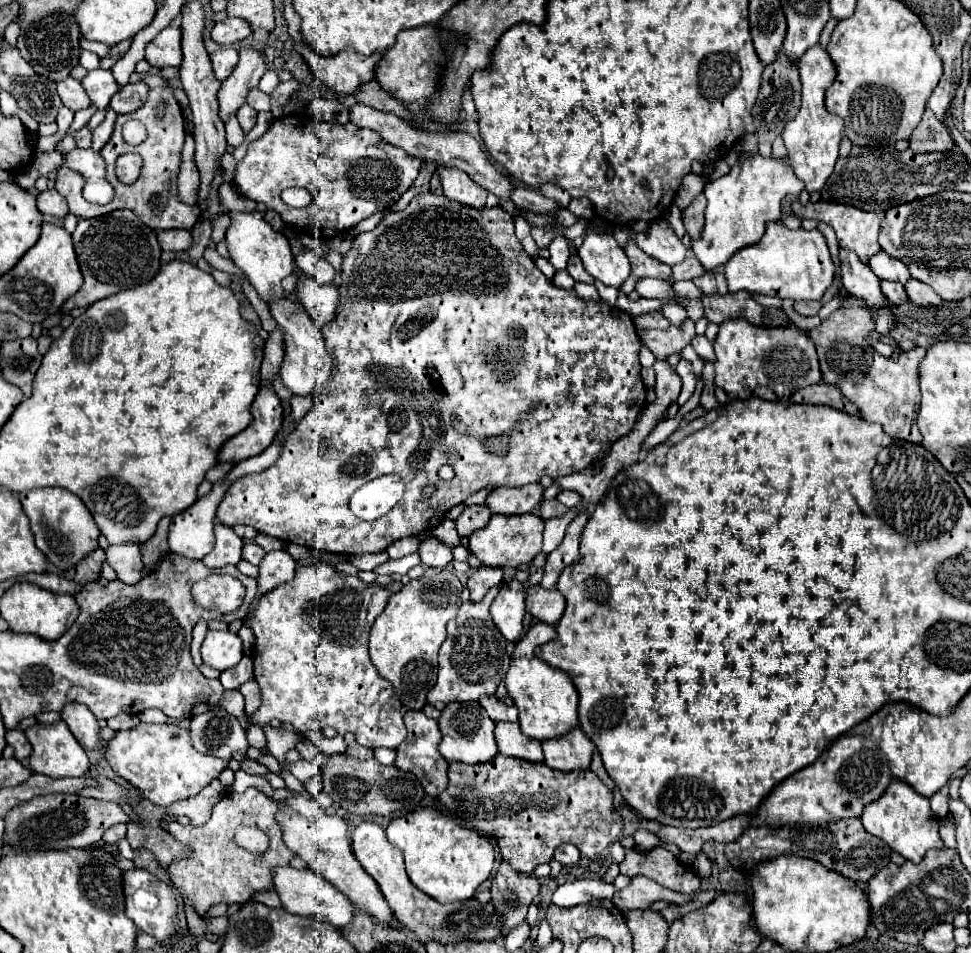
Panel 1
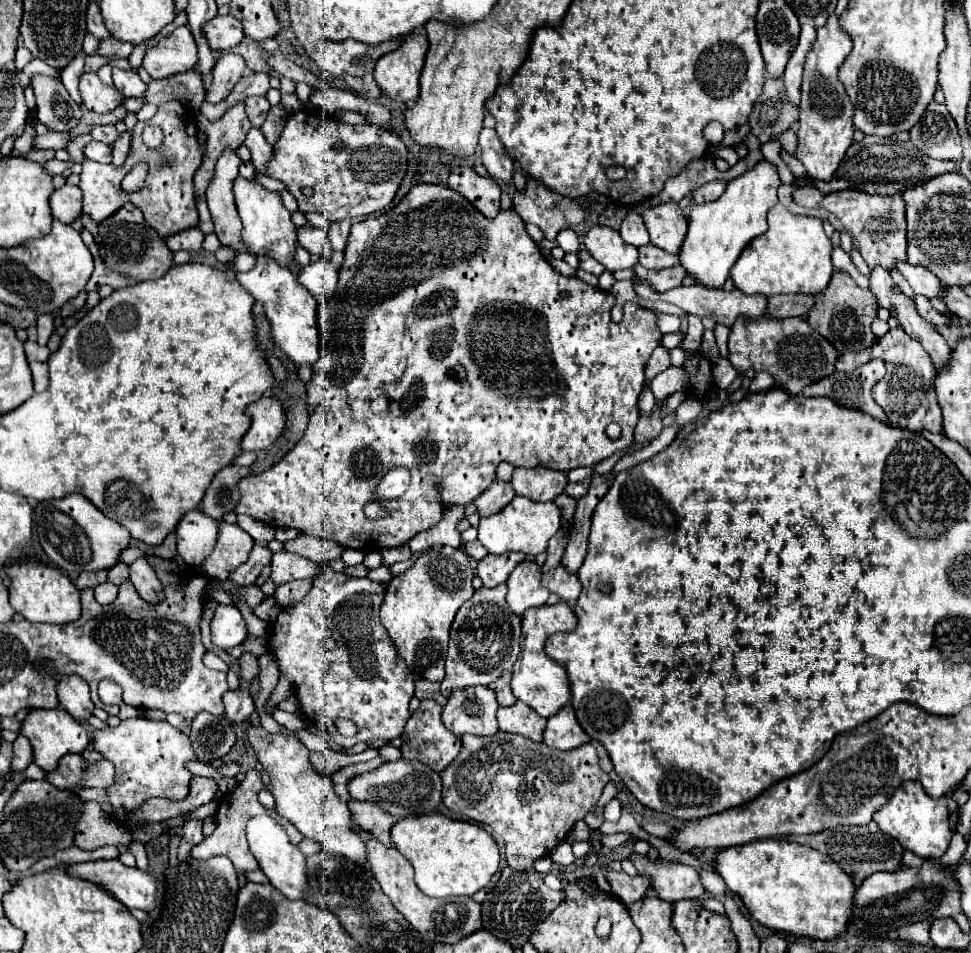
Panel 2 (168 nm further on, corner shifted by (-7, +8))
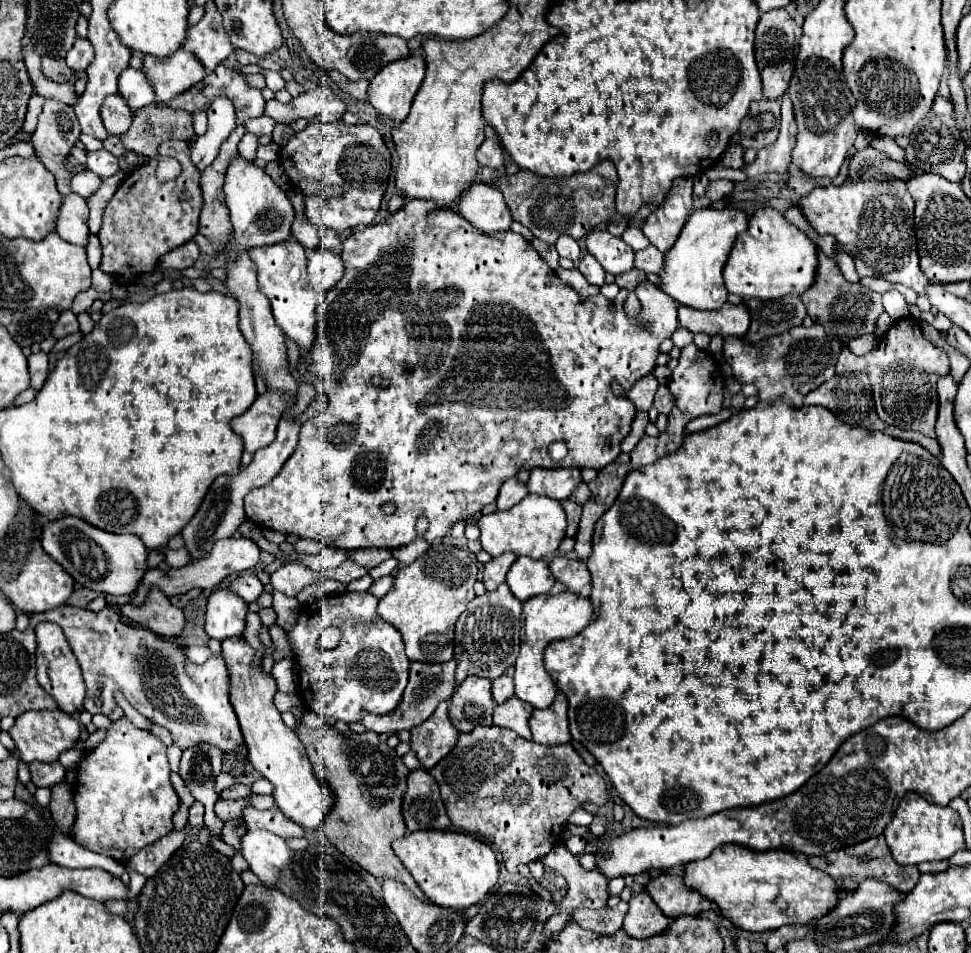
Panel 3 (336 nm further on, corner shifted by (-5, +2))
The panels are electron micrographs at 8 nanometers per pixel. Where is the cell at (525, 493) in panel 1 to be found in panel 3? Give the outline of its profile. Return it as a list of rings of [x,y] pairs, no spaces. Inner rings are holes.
[[[533,468],[527,488],[533,494],[565,500],[581,482],[583,480],[579,468],[547,468],[547,470]]]

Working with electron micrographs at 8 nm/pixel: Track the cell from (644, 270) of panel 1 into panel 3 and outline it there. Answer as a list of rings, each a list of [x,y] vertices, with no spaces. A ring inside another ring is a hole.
[[[647,246],[645,250],[635,252],[635,268],[647,274],[659,274],[663,270],[663,254],[655,246]]]

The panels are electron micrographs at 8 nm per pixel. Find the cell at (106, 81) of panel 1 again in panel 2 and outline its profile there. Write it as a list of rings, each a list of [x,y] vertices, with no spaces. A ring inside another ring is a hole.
[[[113,68],[113,84],[125,98],[139,98],[145,92],[145,82],[133,70]]]

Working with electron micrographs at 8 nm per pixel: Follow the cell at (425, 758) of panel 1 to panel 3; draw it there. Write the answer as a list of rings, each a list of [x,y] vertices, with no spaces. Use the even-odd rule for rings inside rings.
[[[443,702],[421,726],[411,730],[411,750],[417,752],[423,768],[429,770],[451,752],[457,736],[459,732],[449,720],[447,702]]]

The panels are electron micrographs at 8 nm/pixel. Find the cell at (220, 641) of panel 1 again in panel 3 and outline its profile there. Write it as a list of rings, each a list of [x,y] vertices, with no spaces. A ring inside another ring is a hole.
[[[217,588],[211,592],[205,614],[205,632],[209,638],[225,640],[241,636],[245,628],[247,602],[229,588]]]

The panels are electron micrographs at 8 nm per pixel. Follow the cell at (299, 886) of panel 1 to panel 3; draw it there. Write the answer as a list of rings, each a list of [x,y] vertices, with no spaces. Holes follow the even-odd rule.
[[[249,830],[241,836],[239,850],[247,860],[249,868],[263,880],[265,886],[273,888],[281,868],[289,862],[291,850],[281,836],[269,830]]]

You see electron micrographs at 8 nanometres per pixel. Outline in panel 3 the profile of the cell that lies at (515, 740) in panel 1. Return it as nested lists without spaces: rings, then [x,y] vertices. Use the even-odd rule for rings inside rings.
[[[511,696],[511,700],[505,700],[503,704],[495,706],[493,714],[493,724],[511,728],[515,730],[521,738],[531,740],[531,730],[529,730],[529,718],[531,718],[531,704],[519,700],[517,696]]]

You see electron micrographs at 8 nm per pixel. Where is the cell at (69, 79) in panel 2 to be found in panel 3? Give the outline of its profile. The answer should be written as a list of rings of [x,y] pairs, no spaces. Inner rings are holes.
[[[77,38],[73,48],[65,56],[71,70],[85,70],[93,60],[93,48],[87,38]]]

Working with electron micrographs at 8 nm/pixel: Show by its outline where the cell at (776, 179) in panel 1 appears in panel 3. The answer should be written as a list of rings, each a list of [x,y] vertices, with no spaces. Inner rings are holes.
[[[695,210],[685,228],[681,230],[677,242],[665,252],[665,266],[659,274],[659,290],[671,296],[679,306],[689,306],[695,310],[717,310],[727,302],[727,290],[723,284],[721,270],[733,248],[737,234],[747,230],[747,216],[741,210]]]

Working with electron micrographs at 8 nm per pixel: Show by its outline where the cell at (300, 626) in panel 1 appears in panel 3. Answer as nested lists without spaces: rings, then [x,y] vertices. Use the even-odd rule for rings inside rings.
[[[343,592],[337,596],[327,596],[319,604],[305,606],[297,618],[297,626],[291,630],[289,638],[295,646],[295,662],[299,666],[299,692],[307,708],[319,712],[323,718],[335,718],[343,722],[359,722],[361,712],[385,714],[391,712],[407,686],[409,660],[405,656],[403,638],[393,624],[387,624],[377,614],[377,598],[367,592]],[[327,626],[339,626],[343,636],[335,650],[319,650],[319,636]]]

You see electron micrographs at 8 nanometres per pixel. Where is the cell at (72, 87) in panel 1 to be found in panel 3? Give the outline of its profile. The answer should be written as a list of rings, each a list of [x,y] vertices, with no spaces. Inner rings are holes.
[[[111,94],[105,98],[105,104],[101,108],[101,118],[111,136],[123,136],[133,120],[131,108],[127,108],[125,100],[119,94]]]

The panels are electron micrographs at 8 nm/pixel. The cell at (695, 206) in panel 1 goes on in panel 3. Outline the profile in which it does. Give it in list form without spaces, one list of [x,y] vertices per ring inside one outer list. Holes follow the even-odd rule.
[[[713,180],[713,182],[709,182],[709,186],[707,186],[707,198],[711,200],[711,202],[717,202],[717,200],[721,200],[721,198],[727,198],[731,192],[733,192],[733,182],[729,182],[729,180]]]

